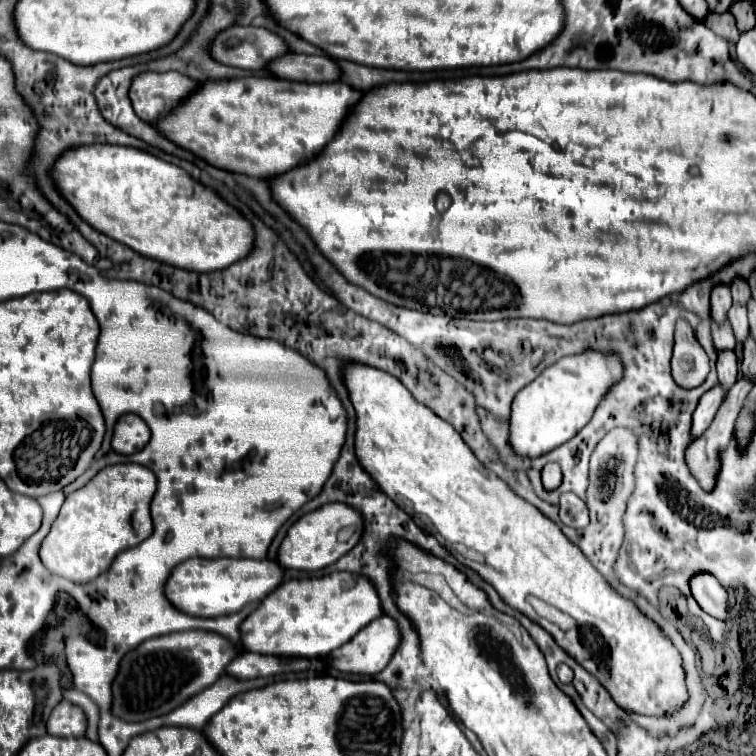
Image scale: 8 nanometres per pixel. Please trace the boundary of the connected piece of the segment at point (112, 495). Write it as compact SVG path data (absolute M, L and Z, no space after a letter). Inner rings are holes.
M124 463L104 467L82 489L66 497L48 537L40 547L46 569L74 583L86 583L106 573L118 553L140 545L154 531L150 501L156 493L156 477L148 467Z

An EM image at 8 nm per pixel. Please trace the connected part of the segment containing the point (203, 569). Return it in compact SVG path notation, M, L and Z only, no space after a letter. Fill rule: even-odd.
M218 557L218 559L188 559L180 563L168 583L166 595L180 611L194 617L220 617L244 609L252 601L262 601L272 593L284 577L284 569L278 561L270 559L246 559L246 557Z

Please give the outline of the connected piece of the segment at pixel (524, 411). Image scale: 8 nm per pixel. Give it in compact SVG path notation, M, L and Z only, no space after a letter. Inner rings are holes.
M596 349L568 355L546 367L532 383L528 383L512 403L510 441L516 453L538 457L572 439L594 415L600 401L606 397L624 373L622 359L616 353Z

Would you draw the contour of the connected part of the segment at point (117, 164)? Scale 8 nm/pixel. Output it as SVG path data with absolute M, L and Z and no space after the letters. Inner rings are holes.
M83 145L66 151L56 161L52 173L62 195L70 201L78 215L82 215L82 219L140 255L154 257L186 271L210 273L242 261L254 247L254 227L238 209L226 203L214 189L194 181L184 169L170 165L146 151L120 145Z

